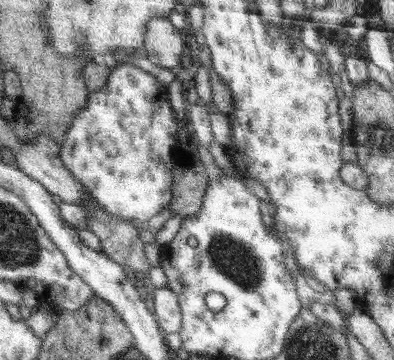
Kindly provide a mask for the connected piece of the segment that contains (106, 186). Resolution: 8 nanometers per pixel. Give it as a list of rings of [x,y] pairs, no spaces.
[[[124,63],[110,72],[107,83],[98,92],[90,93],[88,104],[75,115],[71,128],[60,145],[60,159],[70,170],[94,203],[121,220],[143,220],[159,214],[174,199],[173,168],[183,160],[178,156],[177,134],[187,122],[177,121],[167,97],[167,87],[151,74]]]

